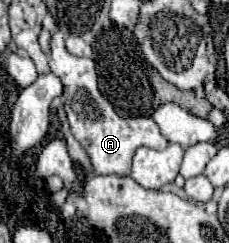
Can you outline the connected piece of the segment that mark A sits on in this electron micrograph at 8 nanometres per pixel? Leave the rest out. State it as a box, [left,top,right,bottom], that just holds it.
[50,31,168,177]

